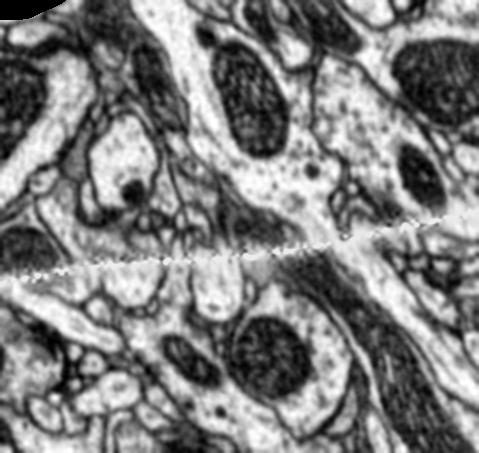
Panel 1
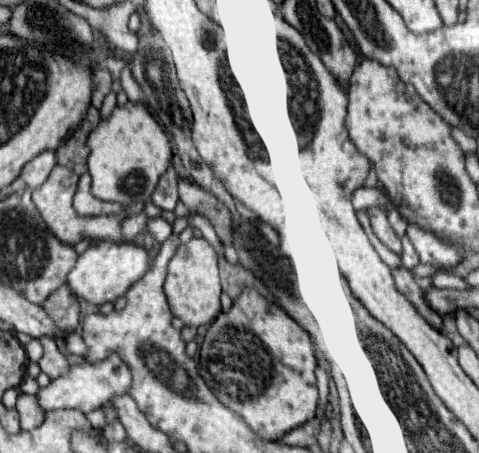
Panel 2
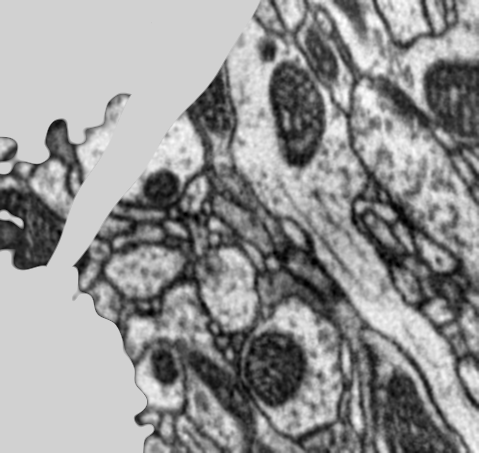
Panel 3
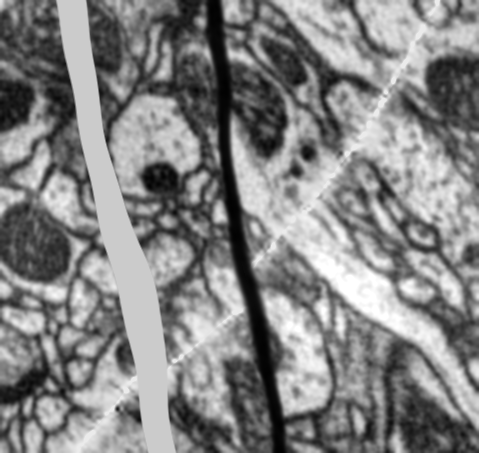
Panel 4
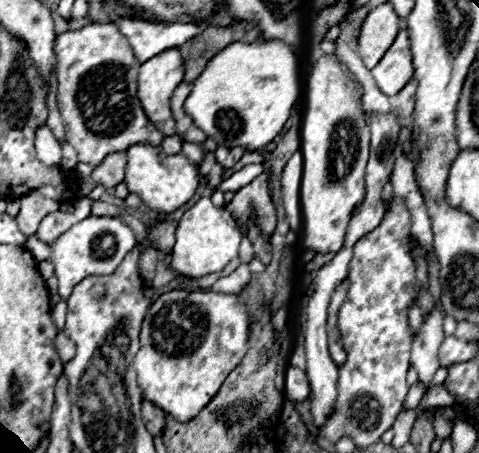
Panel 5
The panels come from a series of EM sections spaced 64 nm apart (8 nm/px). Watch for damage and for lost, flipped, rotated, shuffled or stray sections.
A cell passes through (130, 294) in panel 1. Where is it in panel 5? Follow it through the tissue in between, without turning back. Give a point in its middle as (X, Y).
(164, 184)

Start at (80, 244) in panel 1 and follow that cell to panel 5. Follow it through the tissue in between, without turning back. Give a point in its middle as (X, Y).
(158, 78)

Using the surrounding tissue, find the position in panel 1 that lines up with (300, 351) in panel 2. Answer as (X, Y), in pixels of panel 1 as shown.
(331, 340)

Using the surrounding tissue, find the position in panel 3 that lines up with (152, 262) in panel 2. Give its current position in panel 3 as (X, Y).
(182, 268)

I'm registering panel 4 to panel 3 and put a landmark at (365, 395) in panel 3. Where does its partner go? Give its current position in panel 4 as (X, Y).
(359, 382)

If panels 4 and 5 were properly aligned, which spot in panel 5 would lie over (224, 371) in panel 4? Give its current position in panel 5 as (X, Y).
(115, 308)

